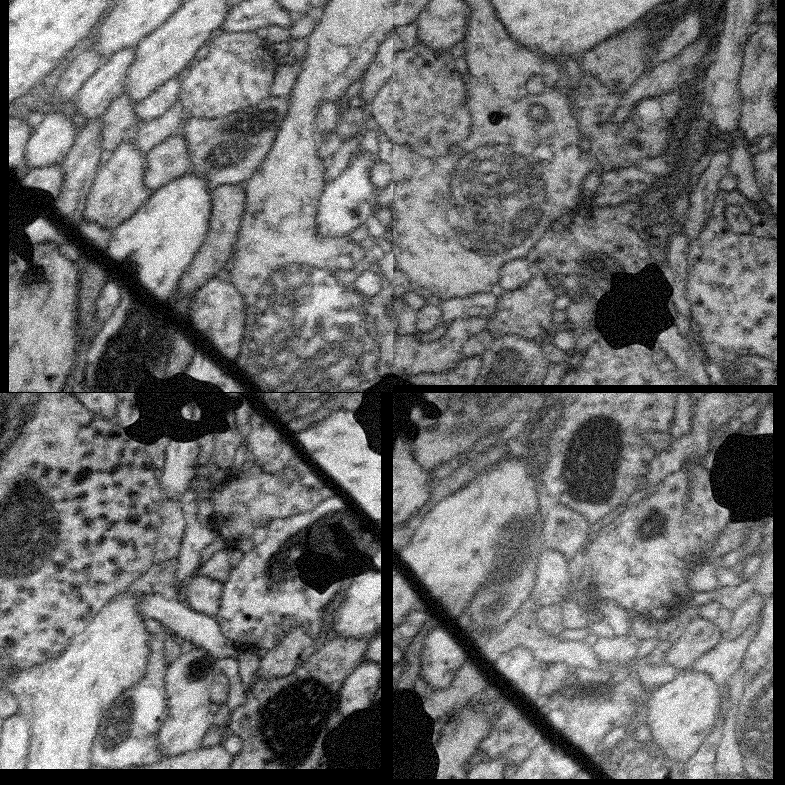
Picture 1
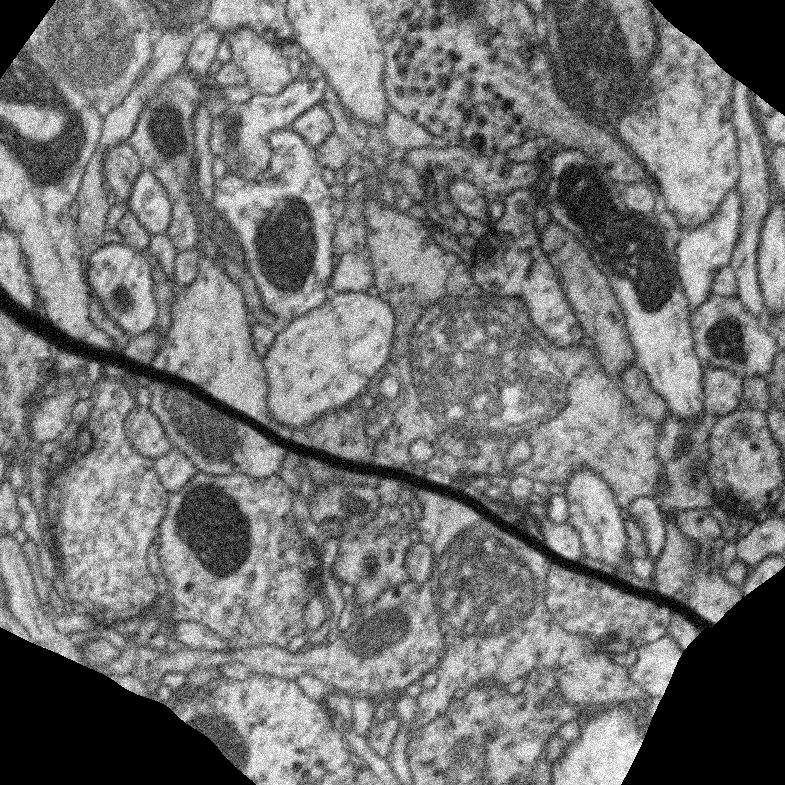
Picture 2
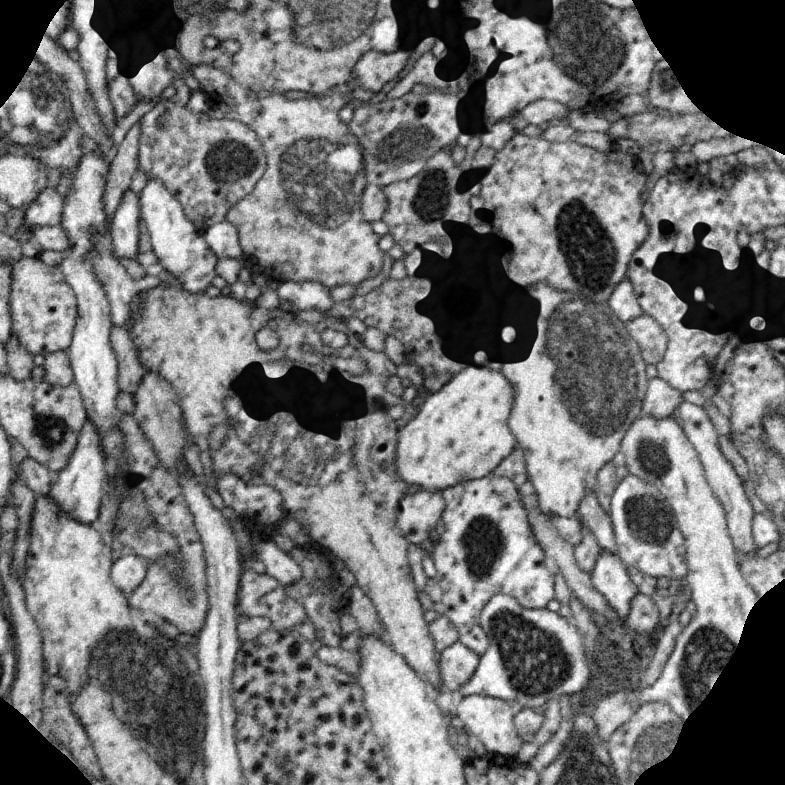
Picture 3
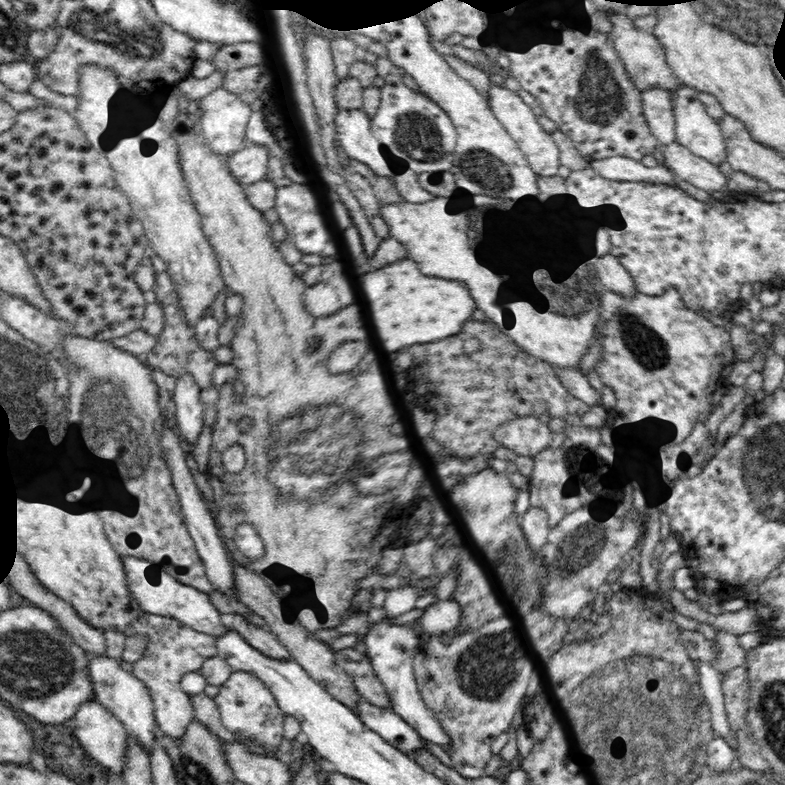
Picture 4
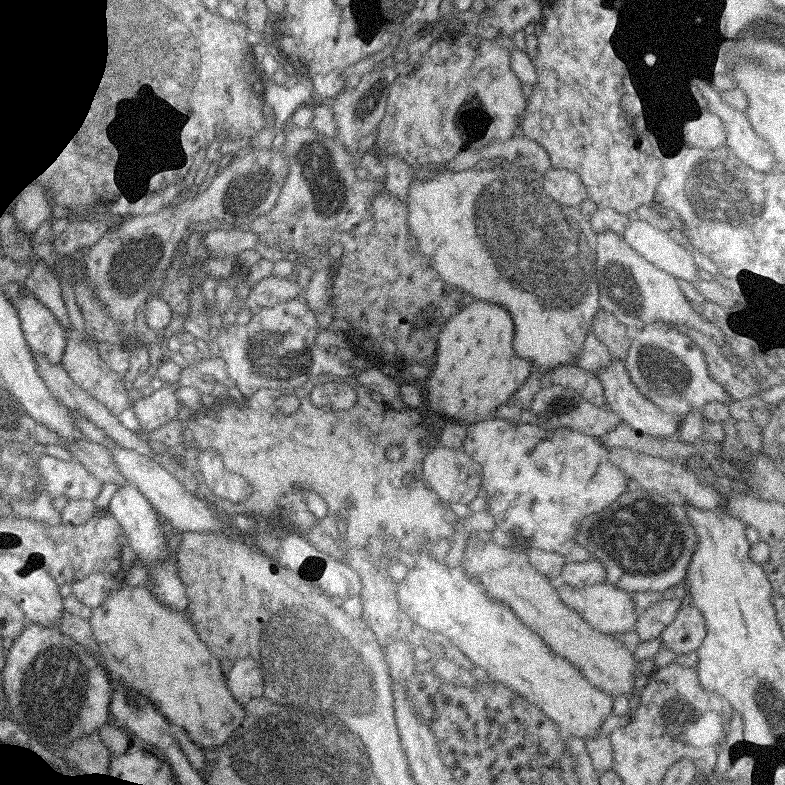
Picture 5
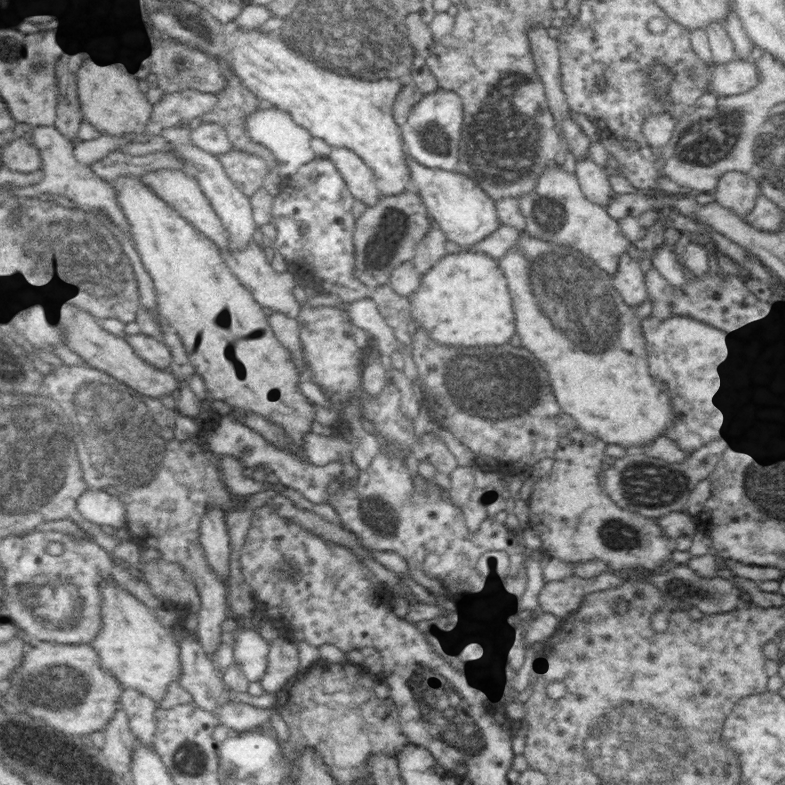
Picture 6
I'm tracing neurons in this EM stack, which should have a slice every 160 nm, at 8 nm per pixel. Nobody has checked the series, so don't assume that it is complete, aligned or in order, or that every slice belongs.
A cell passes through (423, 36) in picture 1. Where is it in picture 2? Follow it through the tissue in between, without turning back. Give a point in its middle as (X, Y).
(659, 670)

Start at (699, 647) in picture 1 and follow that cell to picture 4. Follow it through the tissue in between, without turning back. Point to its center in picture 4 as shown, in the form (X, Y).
(744, 154)

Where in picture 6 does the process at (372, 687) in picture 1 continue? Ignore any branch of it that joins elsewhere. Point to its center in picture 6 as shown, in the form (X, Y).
(464, 214)

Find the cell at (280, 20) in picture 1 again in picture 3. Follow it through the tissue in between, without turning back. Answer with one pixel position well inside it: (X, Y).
(44, 210)

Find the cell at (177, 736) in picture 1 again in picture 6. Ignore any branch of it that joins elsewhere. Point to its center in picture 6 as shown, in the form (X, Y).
(233, 209)

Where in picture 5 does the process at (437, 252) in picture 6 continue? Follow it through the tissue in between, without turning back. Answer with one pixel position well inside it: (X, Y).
(586, 383)

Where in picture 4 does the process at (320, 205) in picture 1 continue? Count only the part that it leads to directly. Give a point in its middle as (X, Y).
(390, 648)

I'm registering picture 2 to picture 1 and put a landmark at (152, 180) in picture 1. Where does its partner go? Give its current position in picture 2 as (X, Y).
(709, 345)

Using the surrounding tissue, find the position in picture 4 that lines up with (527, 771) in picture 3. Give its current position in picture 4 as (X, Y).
(202, 41)

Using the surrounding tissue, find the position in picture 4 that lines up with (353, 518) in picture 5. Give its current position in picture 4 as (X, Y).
(247, 415)

